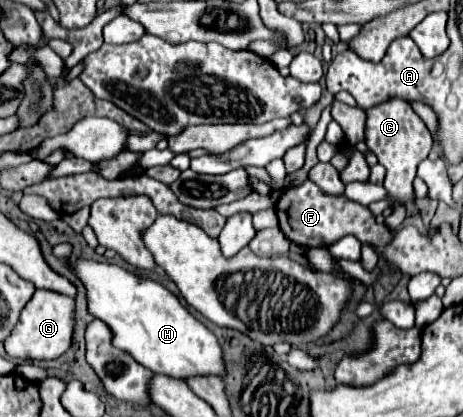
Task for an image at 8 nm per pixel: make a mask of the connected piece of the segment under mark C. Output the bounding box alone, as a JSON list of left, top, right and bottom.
[365,100,431,216]

